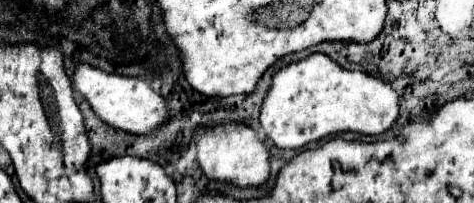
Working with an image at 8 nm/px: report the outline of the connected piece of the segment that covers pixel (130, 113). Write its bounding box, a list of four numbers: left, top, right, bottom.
[71,63,169,135]

